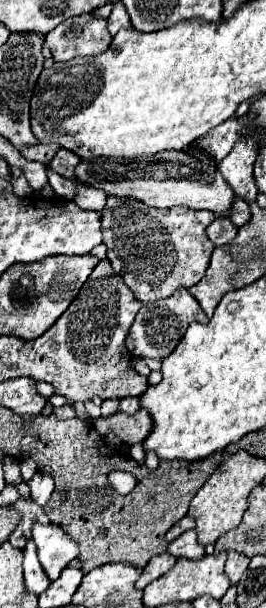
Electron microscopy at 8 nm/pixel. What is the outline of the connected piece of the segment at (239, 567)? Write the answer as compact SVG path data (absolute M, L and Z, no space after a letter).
M228 552L228 560L226 560L226 576L230 578L232 584L236 584L240 580L240 576L246 572L250 560L244 554L238 552Z

